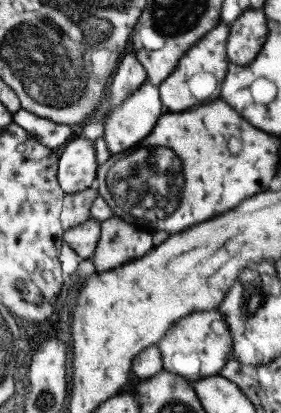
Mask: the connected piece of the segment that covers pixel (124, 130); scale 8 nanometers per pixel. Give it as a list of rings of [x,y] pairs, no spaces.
[[[145,81],[134,92],[131,92],[113,112],[107,114],[104,133],[102,133],[107,149],[116,154],[130,148],[130,146],[140,144],[144,137],[150,135],[150,131],[163,112],[164,108],[159,99],[159,90],[153,84]]]

